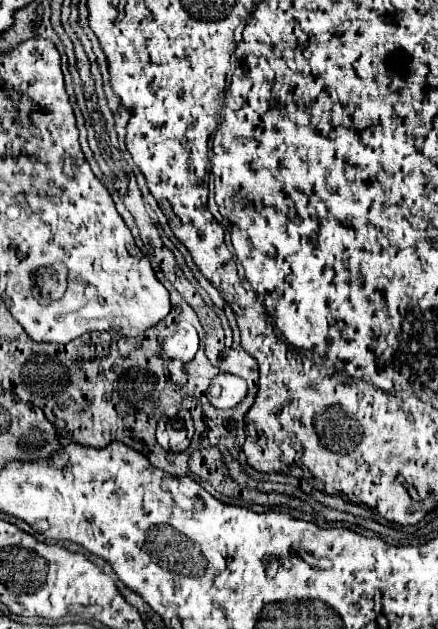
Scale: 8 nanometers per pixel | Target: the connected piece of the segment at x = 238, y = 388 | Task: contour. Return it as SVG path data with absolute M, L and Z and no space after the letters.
M218 374L208 388L208 400L216 408L234 408L246 396L246 382L234 374Z

